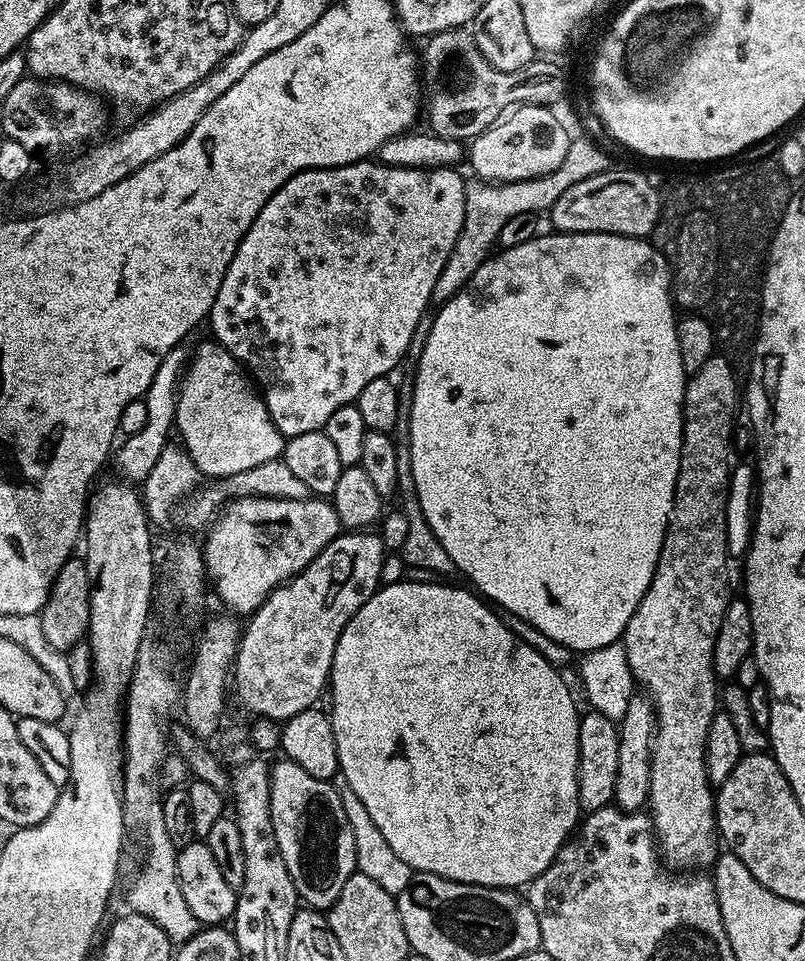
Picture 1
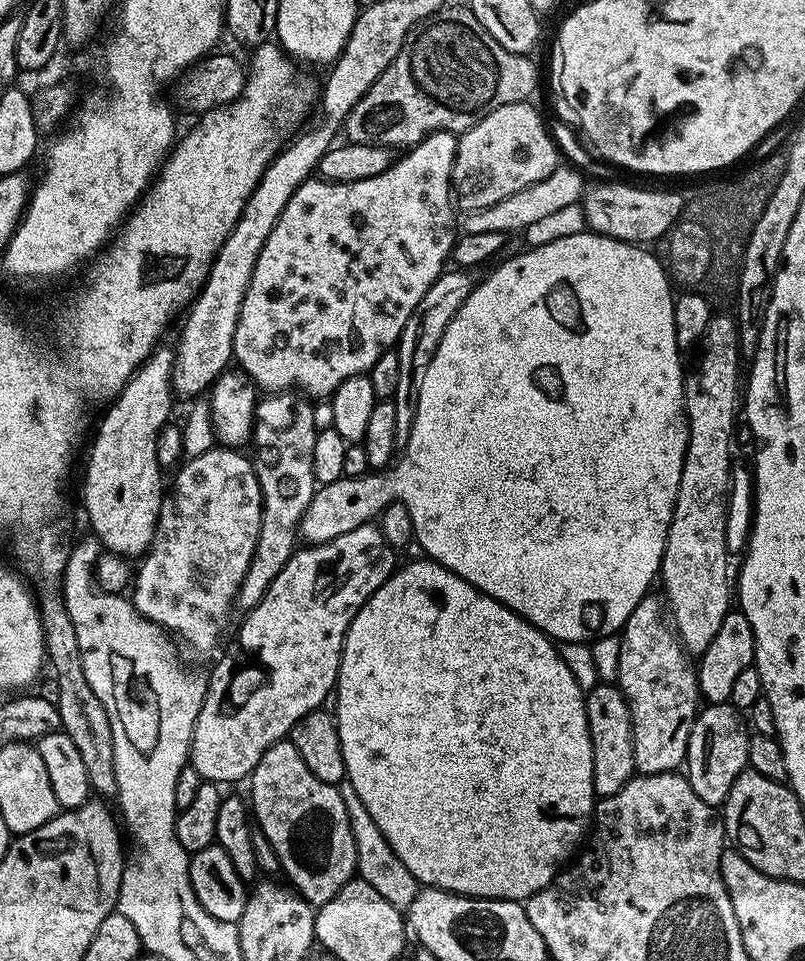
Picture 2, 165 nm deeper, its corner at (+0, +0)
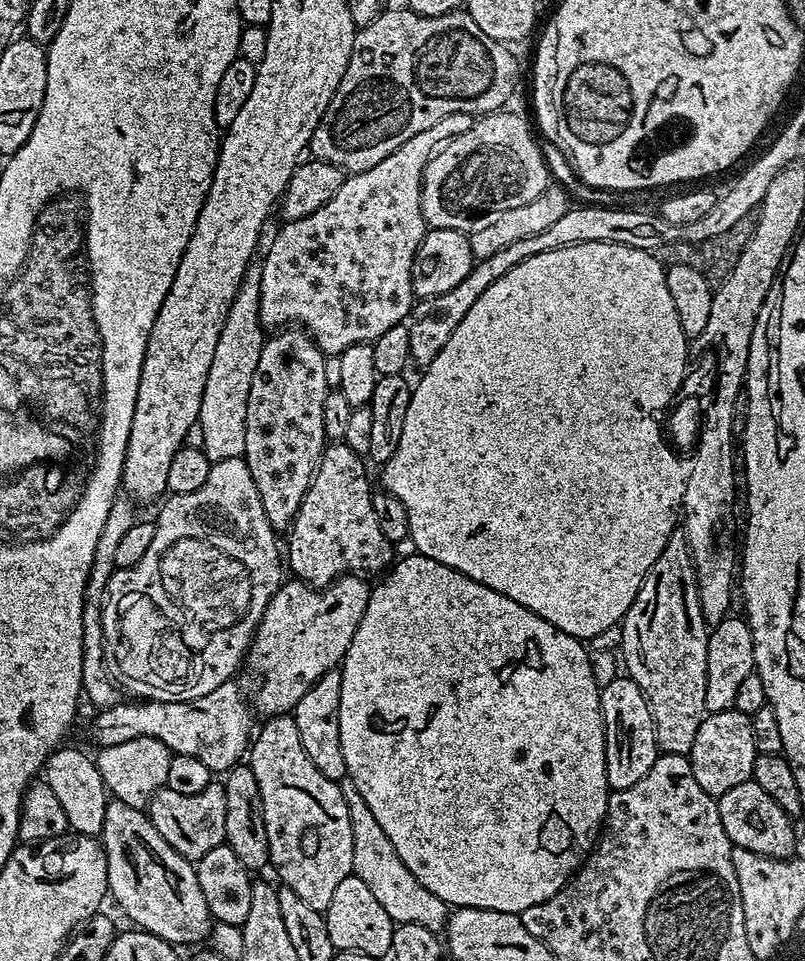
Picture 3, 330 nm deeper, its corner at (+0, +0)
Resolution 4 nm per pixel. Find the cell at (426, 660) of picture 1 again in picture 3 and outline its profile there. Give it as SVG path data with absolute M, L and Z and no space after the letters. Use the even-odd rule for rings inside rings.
M419 554L404 556L395 561L387 569L384 581L380 585L372 588L372 593L366 606L366 614L362 614L362 622L358 622L358 630L346 650L342 667L339 669L342 678L342 694L340 695L340 741L342 742L342 758L346 758L347 779L354 782L358 794L370 806L370 814L378 818L378 826L386 830L386 838L398 850L398 858L406 862L410 874L430 890L438 898L442 898L445 904L456 908L481 908L482 910L498 910L499 912L515 912L517 914L530 910L530 906L538 906L538 902L546 902L558 890L563 888L572 879L577 868L588 858L588 853L592 851L604 823L604 815L608 812L608 797L610 789L608 787L608 771L606 770L606 742L604 741L604 723L602 722L602 710L600 709L600 689L601 685L596 683L594 674L590 670L590 652L587 647L576 637L558 630L546 618L526 610L526 606L518 606L506 594L498 594L498 590L490 590L490 586L482 586L466 574L454 570L450 566L442 566L442 562L434 562L434 558L426 558Z

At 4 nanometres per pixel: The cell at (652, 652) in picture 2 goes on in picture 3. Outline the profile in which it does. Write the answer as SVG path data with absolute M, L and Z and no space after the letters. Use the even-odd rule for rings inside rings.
M683 531L673 532L666 542L658 562L646 574L630 610L619 625L622 640L618 649L622 657L623 671L642 690L648 699L652 717L656 723L656 747L661 753L669 752L687 756L694 746L698 726L702 726L706 715L706 646L708 645L709 625L704 622L700 609L696 568L692 564L692 551Z

